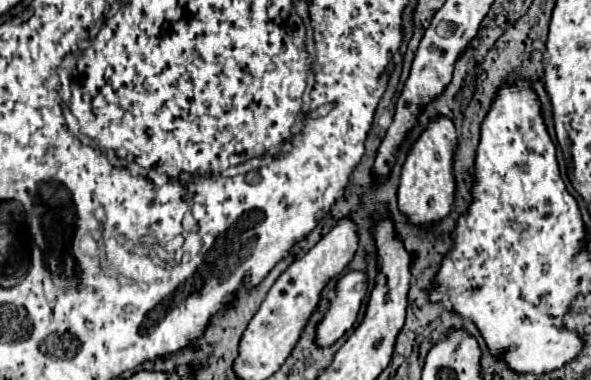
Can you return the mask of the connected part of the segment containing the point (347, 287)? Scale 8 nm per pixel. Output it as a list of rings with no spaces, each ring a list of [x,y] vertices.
[[[346,272],[336,284],[336,298],[330,302],[322,326],[318,326],[318,346],[330,346],[342,338],[358,320],[366,296],[366,272]]]

